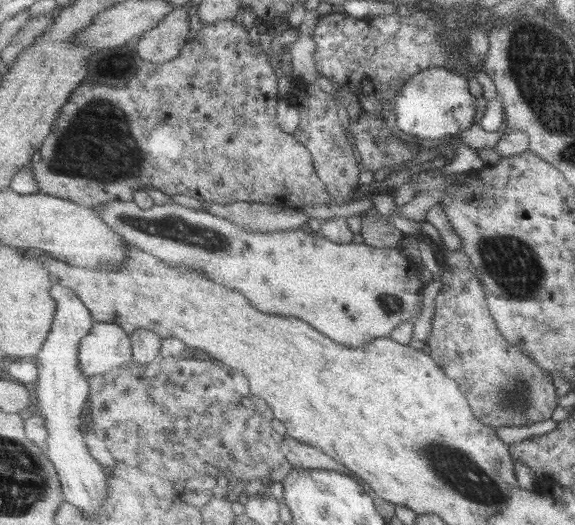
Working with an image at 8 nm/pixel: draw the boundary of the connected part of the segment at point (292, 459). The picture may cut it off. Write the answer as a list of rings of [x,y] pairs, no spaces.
[[[287,433],[285,434],[284,442],[290,447],[287,459],[293,467],[338,470],[342,474],[348,474],[348,476],[358,478],[358,475],[353,470],[342,465],[336,458],[333,458],[320,448],[300,442],[300,440],[296,440],[296,438]]]

